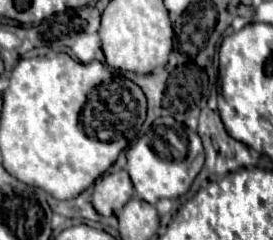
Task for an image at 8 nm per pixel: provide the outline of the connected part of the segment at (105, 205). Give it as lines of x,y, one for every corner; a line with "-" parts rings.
126,170
104,174
94,184
92,206
98,214
112,216
132,198
132,194
134,194
134,188

